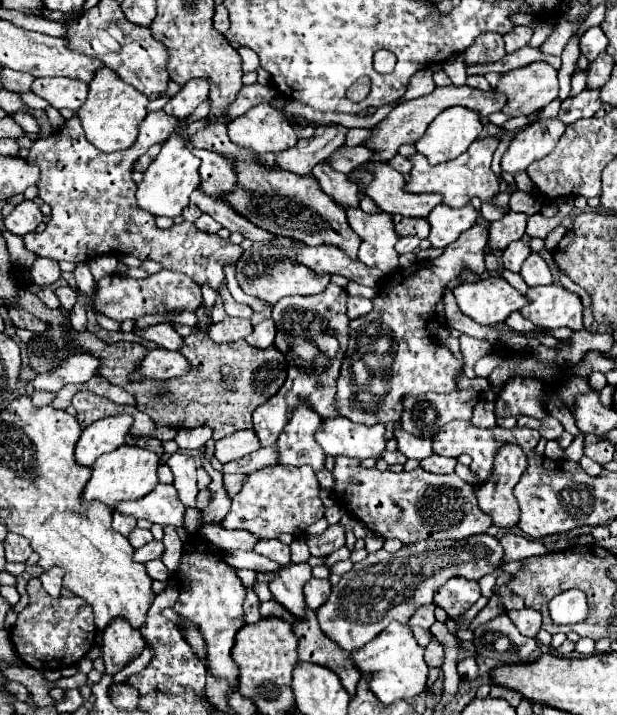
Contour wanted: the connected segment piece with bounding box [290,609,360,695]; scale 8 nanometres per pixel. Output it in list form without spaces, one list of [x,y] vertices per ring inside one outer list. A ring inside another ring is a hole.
[[[306,609],[306,619],[290,619],[290,623],[294,625],[302,645],[302,649],[298,649],[298,657],[302,661],[312,661],[332,669],[340,677],[346,691],[354,695],[356,683],[360,681],[360,671],[354,667],[354,663],[350,663],[350,653],[342,651],[342,647],[338,647],[322,633],[316,621],[316,613]]]

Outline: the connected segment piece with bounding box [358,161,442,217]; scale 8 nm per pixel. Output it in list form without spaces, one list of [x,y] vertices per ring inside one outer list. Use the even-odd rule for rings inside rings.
[[[374,163],[366,165],[374,177],[368,185],[358,181],[360,191],[370,197],[382,211],[390,215],[404,215],[404,217],[428,217],[428,213],[442,203],[440,195],[414,195],[404,191],[404,177],[392,169],[388,163]]]

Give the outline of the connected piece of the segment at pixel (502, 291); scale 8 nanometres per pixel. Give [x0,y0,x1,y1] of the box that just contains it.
[454,275,528,325]

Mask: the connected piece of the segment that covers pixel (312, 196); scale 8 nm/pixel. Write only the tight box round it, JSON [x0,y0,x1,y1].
[190,125,360,259]

